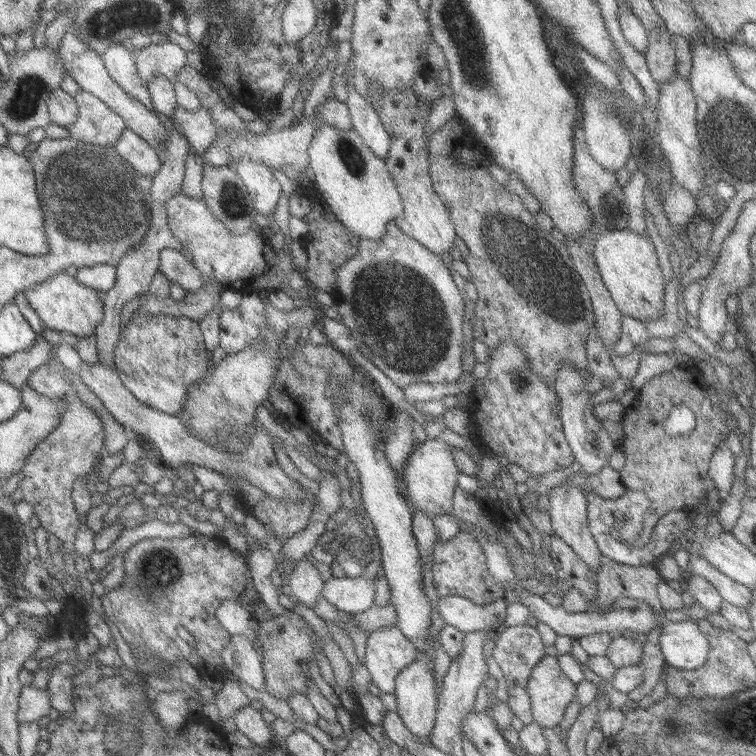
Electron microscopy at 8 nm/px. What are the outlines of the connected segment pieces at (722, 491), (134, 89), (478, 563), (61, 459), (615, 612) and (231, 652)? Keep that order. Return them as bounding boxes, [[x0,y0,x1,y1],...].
[[707,440,735,500],[100,43,153,109],[431,531,503,604],[17,343,104,558],[515,586,657,639],[219,636,265,690]]

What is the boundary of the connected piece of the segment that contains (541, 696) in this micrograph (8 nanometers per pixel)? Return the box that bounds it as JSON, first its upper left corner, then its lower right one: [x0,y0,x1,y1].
[525,655,575,729]

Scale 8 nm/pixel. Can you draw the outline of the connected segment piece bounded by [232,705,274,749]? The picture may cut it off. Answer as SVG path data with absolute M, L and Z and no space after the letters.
M250 705L237 709L232 718L237 732L241 732L254 745L266 749L274 743L270 726L265 724L260 712Z

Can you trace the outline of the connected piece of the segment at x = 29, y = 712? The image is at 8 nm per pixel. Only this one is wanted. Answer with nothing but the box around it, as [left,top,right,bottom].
[16,685,50,725]

